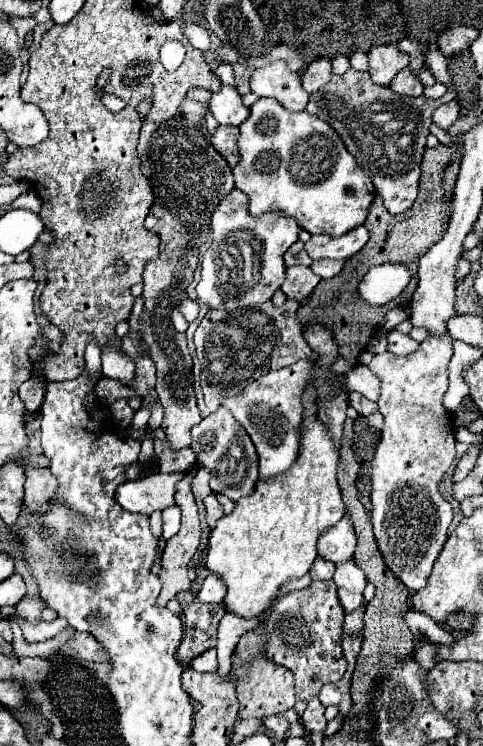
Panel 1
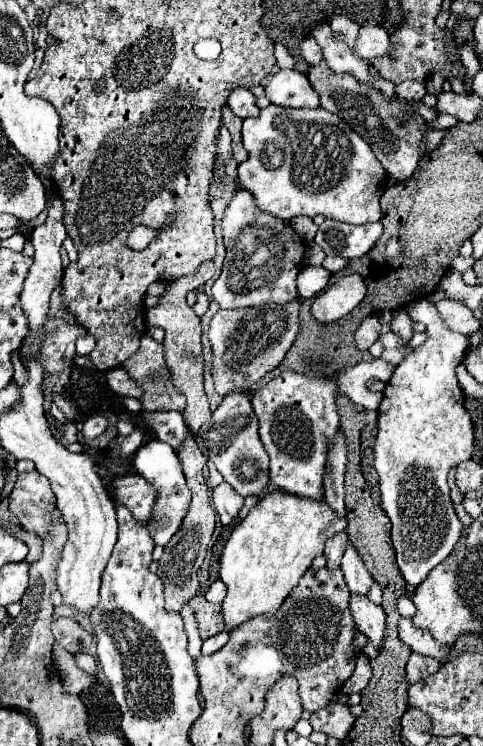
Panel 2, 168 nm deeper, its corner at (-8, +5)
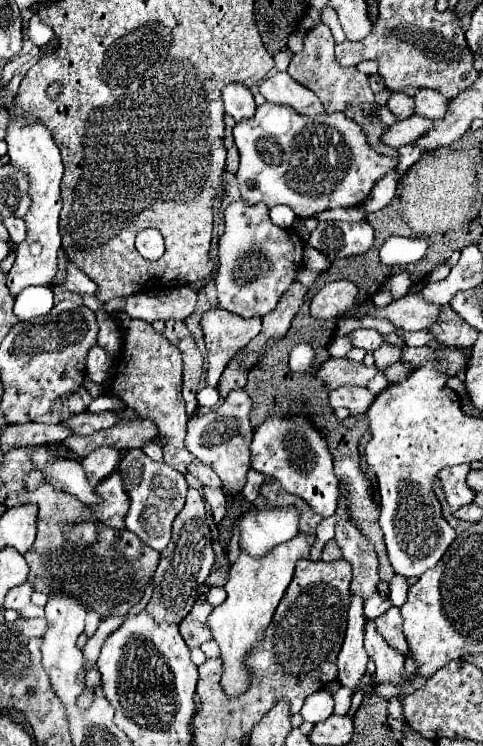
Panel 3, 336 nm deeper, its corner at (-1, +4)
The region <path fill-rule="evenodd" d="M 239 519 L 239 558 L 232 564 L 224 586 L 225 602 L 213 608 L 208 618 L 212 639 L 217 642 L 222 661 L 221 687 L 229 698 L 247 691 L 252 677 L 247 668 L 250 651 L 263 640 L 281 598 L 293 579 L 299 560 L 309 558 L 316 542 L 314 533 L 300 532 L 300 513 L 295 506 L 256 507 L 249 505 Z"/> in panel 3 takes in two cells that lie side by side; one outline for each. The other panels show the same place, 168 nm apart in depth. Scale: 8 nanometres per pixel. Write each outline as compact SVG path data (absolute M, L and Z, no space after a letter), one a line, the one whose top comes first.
M252 504L240 516L240 551L256 559L300 533L300 513L295 506L265 508Z
M300 532L259 559L240 551L239 558L230 567L229 579L224 586L225 602L213 608L208 618L212 639L217 642L220 649L222 661L220 683L227 697L240 697L249 688L252 674L246 664L248 655L260 640L263 640L275 610L293 579L296 564L299 560L310 557L309 553L315 542L314 533Z

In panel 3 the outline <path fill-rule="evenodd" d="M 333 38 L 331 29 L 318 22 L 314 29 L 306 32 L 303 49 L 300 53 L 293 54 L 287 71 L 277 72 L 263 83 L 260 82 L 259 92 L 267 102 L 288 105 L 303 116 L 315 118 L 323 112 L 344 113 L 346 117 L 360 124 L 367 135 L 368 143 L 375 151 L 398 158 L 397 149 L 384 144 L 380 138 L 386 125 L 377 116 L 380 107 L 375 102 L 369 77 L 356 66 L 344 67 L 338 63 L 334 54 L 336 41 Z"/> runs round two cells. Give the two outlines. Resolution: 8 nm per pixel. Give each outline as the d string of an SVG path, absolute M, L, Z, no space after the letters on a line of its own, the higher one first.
M318 22L314 29L306 32L303 49L300 53L293 54L286 73L289 73L295 81L298 81L319 97L325 113L344 113L346 117L360 124L367 135L368 143L375 151L390 155L392 158L398 158L397 149L384 144L380 138L386 130L386 125L377 116L380 107L375 102L369 77L359 71L356 66L344 67L338 63L334 54L336 41L333 38L331 29Z
M277 72L263 83L260 82L258 87L267 102L288 105L303 116L315 118L325 112L319 97L295 81L289 73Z

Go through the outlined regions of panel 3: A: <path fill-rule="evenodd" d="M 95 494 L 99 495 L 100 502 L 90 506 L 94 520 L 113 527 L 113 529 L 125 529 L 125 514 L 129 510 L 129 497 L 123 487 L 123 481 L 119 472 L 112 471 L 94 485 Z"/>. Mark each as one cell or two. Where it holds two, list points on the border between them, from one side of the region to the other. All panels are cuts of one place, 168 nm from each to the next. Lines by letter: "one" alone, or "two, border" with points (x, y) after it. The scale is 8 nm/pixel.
A: one

